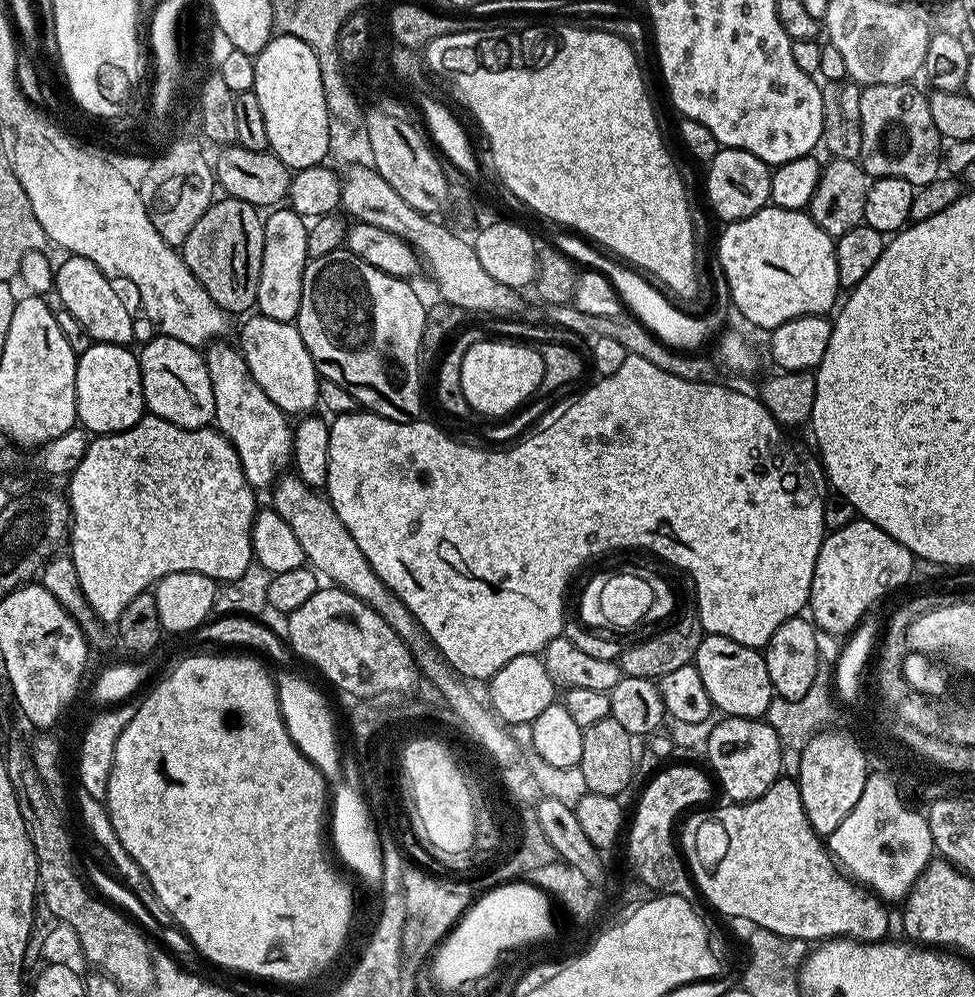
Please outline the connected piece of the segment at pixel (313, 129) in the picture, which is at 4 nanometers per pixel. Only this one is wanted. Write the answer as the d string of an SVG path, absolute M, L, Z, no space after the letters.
M273 35L267 46L254 58L254 86L251 92L262 106L262 119L266 122L266 138L272 154L291 170L323 165L329 159L330 124L333 117L326 106L326 94L322 90L322 70L318 70L318 58L302 38Z

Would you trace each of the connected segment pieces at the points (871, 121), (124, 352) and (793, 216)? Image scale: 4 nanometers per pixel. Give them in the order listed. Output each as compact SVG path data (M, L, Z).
M870 84L861 87L861 154L859 163L864 165L869 177L885 176L902 178L910 182L913 189L925 188L927 184L936 184L936 175L940 172L940 145L942 139L928 106L929 97L918 89L906 84Z
M92 342L76 362L76 418L92 434L125 432L146 414L137 353L123 344Z
M765 206L746 218L731 221L725 228L728 229L720 236L720 268L724 271L724 280L728 283L729 294L732 295L731 303L745 315L756 330L762 330L762 328L771 330L790 322L794 318L802 318L803 316L822 316L831 313L837 307L836 292L838 293L840 288L840 279L838 278L838 266L836 265L836 246L833 237L828 236L826 230L818 227L807 211L795 212L785 208Z

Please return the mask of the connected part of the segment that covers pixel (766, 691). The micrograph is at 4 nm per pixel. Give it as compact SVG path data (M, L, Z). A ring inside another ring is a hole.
M705 635L696 651L694 663L698 674L702 674L706 694L710 694L710 702L717 713L725 717L753 718L763 717L767 713L774 693L770 682L770 670L766 670L761 649L742 646L725 636Z

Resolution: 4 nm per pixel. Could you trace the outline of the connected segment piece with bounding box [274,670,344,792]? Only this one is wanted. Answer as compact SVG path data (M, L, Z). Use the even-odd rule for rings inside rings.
M286 670L274 678L276 695L279 698L280 712L283 714L283 722L291 740L299 750L324 776L327 787L336 791L344 782L342 769L342 752L338 750L336 728L328 706L328 702L321 690L314 686L302 675Z

